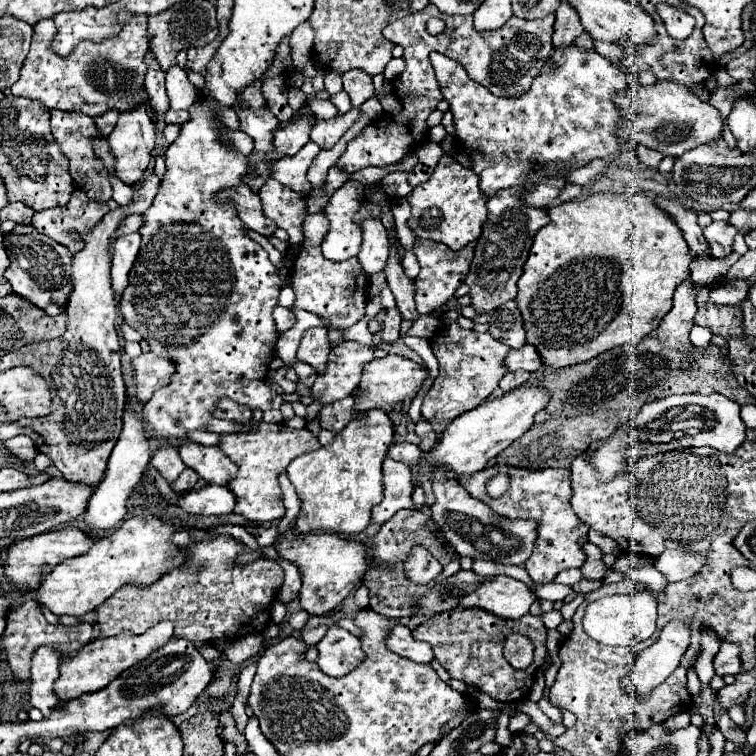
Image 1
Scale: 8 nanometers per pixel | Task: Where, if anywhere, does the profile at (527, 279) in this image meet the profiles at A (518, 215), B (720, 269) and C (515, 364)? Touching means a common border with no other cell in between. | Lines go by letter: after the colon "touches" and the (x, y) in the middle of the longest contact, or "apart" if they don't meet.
A: touches (529, 251)
B: touches (689, 267)
C: touches (536, 351)

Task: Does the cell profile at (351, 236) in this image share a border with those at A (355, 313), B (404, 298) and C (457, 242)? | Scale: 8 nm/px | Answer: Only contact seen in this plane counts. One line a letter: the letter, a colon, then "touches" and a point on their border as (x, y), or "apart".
A: touches (324, 237)
B: apart
C: apart

